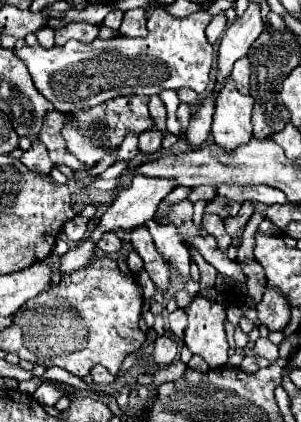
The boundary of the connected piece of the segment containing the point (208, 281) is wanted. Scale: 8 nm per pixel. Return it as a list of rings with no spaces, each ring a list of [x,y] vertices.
[[[193,251],[193,259],[201,271],[201,287],[207,289],[207,287],[213,287],[215,285],[215,279],[217,279],[217,269],[213,265],[209,265],[197,251]]]

